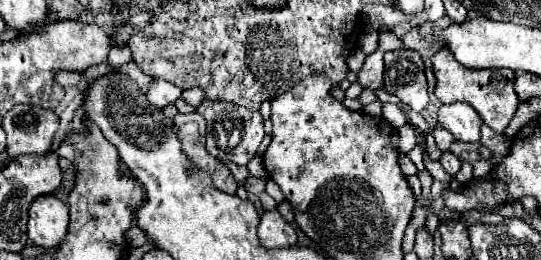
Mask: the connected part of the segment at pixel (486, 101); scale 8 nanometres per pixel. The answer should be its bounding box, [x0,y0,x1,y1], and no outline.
[431,48,519,132]

